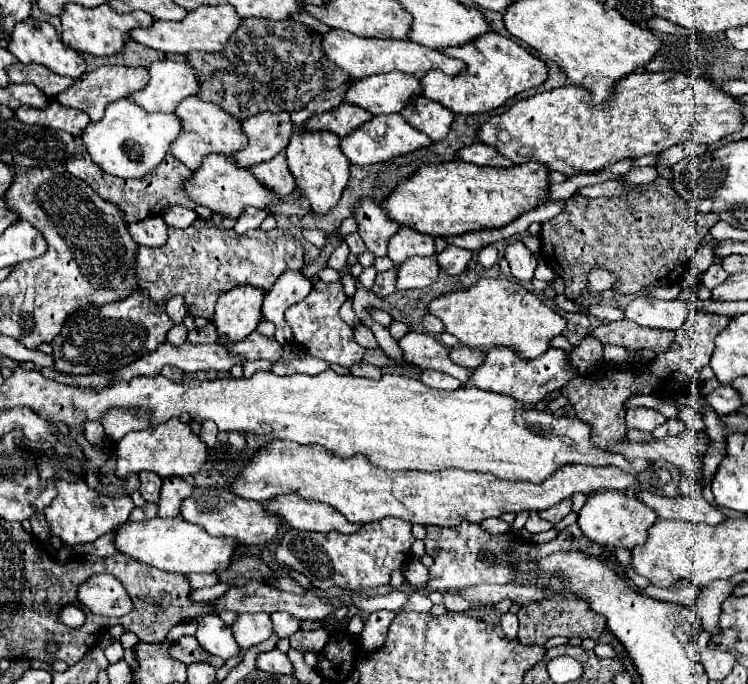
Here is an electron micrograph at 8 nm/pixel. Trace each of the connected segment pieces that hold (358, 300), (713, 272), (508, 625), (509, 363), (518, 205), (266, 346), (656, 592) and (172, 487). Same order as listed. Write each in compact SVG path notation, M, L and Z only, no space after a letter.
M355 277L355 281L357 281L357 293L353 295L353 309L357 311L357 317L359 317L365 325L375 327L377 323L375 323L373 319L365 317L365 309L367 309L367 307L377 307L377 303L379 303L381 299L379 299L373 291L365 289L365 287L363 287L363 283L359 281L359 277Z
M713 263L713 265L705 271L705 275L703 275L703 285L705 285L707 289L715 289L715 287L721 285L727 277L729 277L727 271L723 271L723 267L721 267L719 263Z
M505 613L501 615L501 629L507 635L507 639L517 639L517 615L513 613Z
M493 347L487 351L487 357L483 365L471 371L471 377L461 383L461 387L479 387L485 391L495 391L495 393L505 393L519 401L523 409L533 409L541 399L545 399L549 393L561 389L567 385L567 381L575 377L575 373L569 367L569 355L561 349L549 349L541 357L531 359L531 361L521 361L515 357L511 349L503 347Z
M465 161L425 165L397 185L381 203L387 217L401 227L411 227L433 237L453 237L479 229L495 229L515 221L521 213L537 207L547 191L547 173L541 163L523 163L509 169L479 167Z
M253 331L247 339L231 345L231 343L223 343L229 351L235 351L235 355L247 355L247 361L255 361L255 359L269 359L269 361L277 361L281 357L283 347L275 341L275 337L265 337L259 331Z
M675 583L673 587L669 589L661 589L661 587L655 587L655 585L649 585L647 589L639 589L641 595L645 597L651 597L651 599L657 599L657 601L667 601L667 603L677 603L677 605L693 605L697 595L699 595L699 587L695 587L693 583Z
M165 477L161 499L159 499L159 517L177 517L181 501L191 495L195 485L183 477Z

